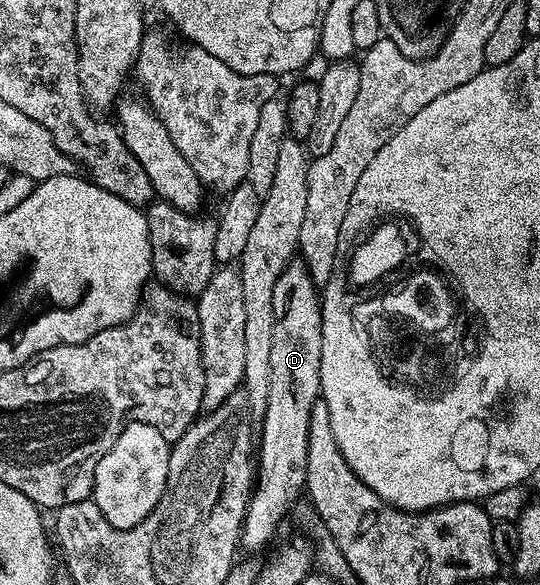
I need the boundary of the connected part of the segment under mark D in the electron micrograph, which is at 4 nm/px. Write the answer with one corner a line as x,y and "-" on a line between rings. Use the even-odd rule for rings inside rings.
294,260
279,278
279,284
275,284
275,337
273,347
271,347
271,392
267,395
267,412
259,420
259,455
256,457
255,464
255,485
249,495
249,506
245,509
245,519
241,525
240,549
261,550
277,534
277,529
281,526
281,521
290,517
291,511
302,497
305,488
305,477
307,476
307,431
311,424
311,408
315,408
315,400
321,397
321,361
323,360
323,311
321,308
322,295
319,287
314,284
309,275
309,269
304,262

